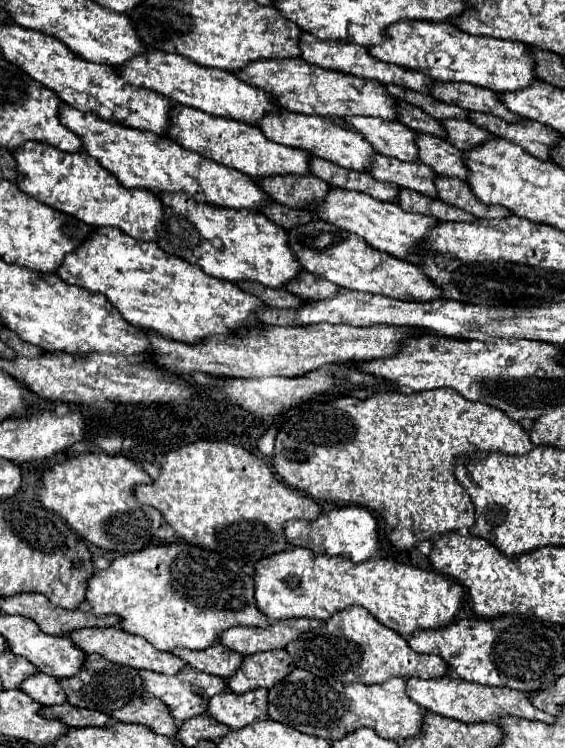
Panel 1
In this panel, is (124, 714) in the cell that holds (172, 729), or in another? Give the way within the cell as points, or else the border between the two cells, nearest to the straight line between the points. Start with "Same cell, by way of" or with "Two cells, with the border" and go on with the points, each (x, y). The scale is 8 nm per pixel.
Same cell, by way of (162, 714), (138, 714)

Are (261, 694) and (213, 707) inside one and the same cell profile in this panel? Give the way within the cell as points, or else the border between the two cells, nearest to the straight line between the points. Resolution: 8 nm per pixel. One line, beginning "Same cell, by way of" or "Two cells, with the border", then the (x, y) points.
Same cell, by way of (262, 708), (255, 711), (240, 723)

